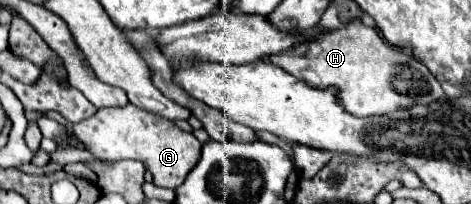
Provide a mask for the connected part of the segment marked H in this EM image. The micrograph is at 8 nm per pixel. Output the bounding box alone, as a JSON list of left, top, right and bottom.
[269,20,447,118]

